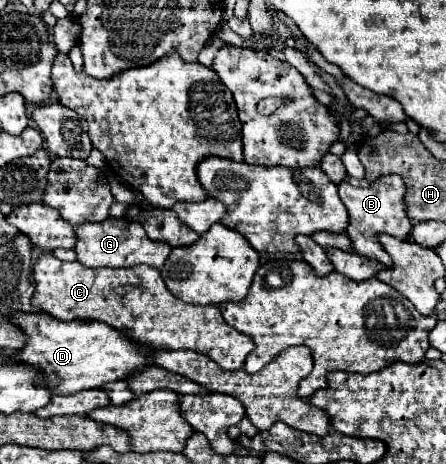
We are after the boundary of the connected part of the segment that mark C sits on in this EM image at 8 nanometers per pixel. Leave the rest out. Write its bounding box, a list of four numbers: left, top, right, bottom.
[32,253,254,371]

